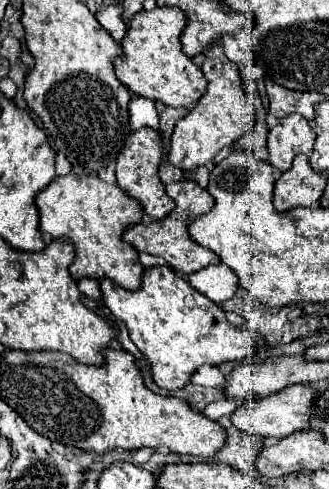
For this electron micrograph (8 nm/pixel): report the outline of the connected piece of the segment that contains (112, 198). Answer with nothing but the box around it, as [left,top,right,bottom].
[35,174,145,290]

